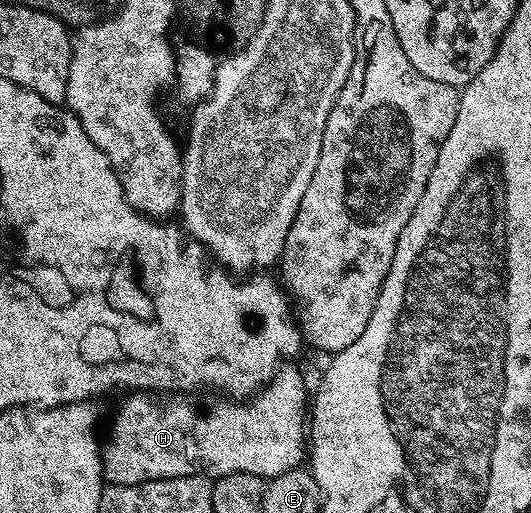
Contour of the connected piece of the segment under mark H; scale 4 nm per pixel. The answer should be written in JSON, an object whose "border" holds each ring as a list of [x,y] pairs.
{"border":[[[279,367],[274,377],[245,402],[231,402],[226,398],[214,398],[211,404],[193,404],[190,398],[159,398],[154,394],[135,393],[127,395],[127,400],[118,408],[110,429],[105,429],[102,449],[102,479],[107,485],[136,486],[149,480],[163,480],[164,478],[180,478],[181,476],[208,476],[217,478],[228,474],[256,474],[263,478],[279,476],[293,468],[303,467],[308,456],[308,392],[306,396],[306,380],[294,368]]]}

